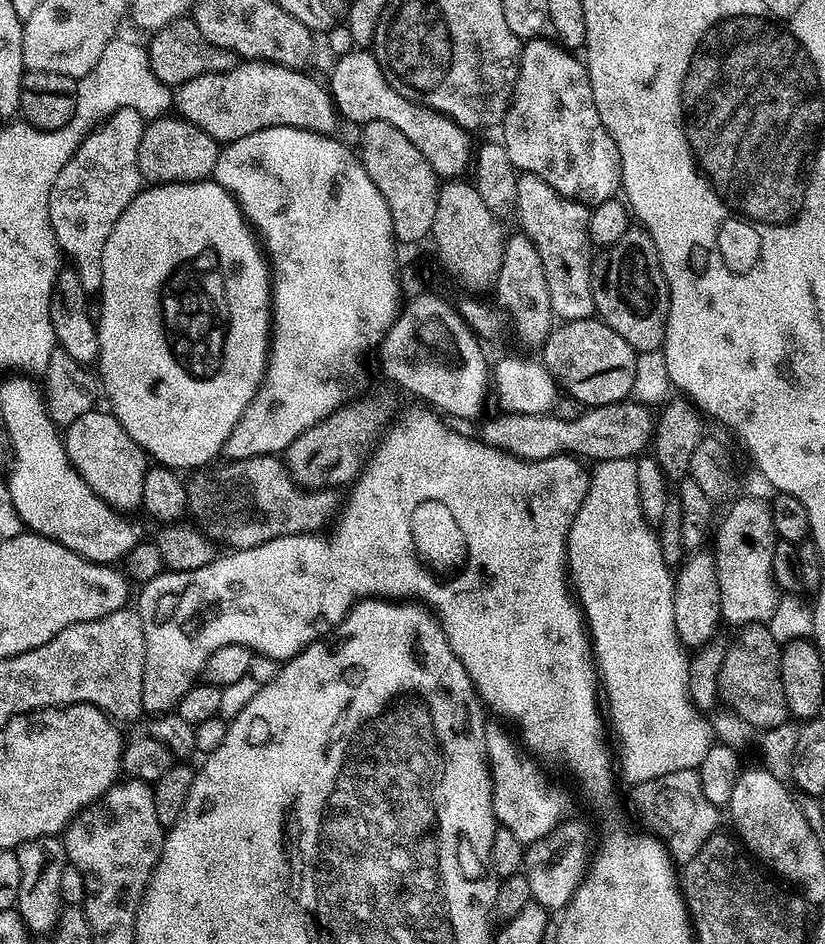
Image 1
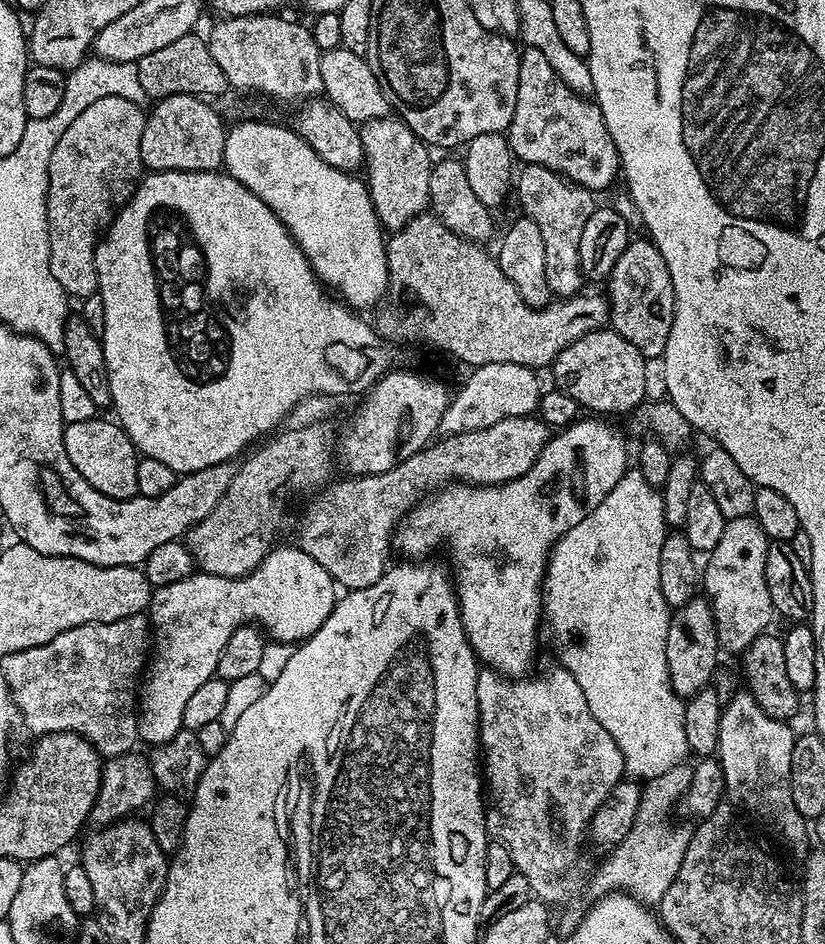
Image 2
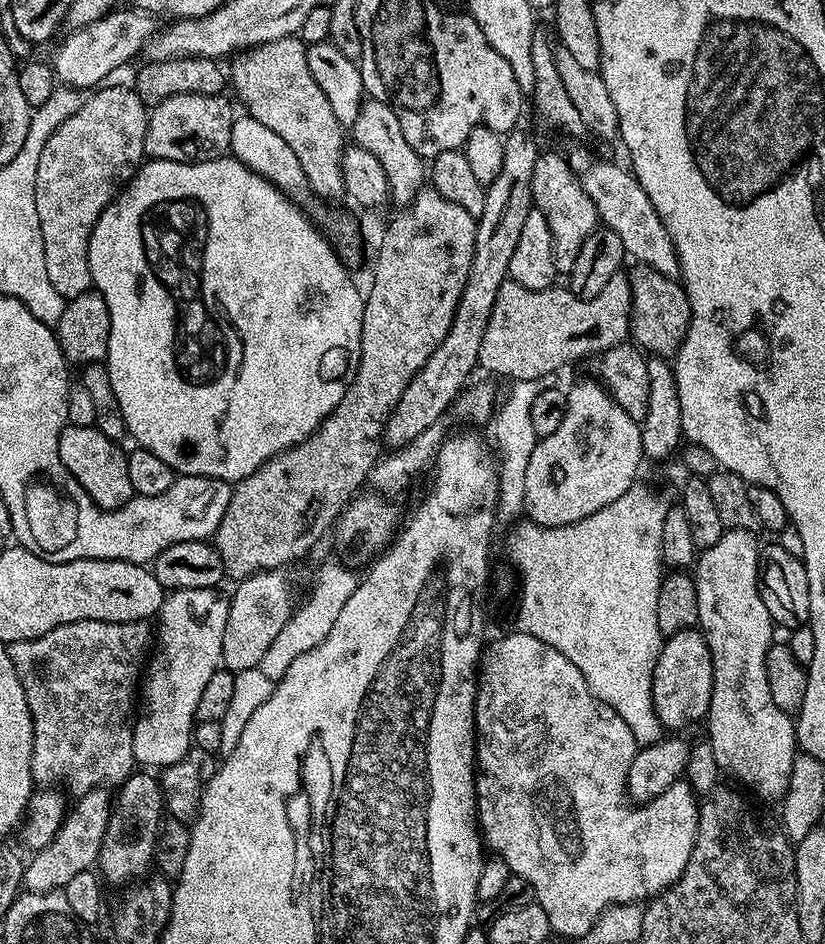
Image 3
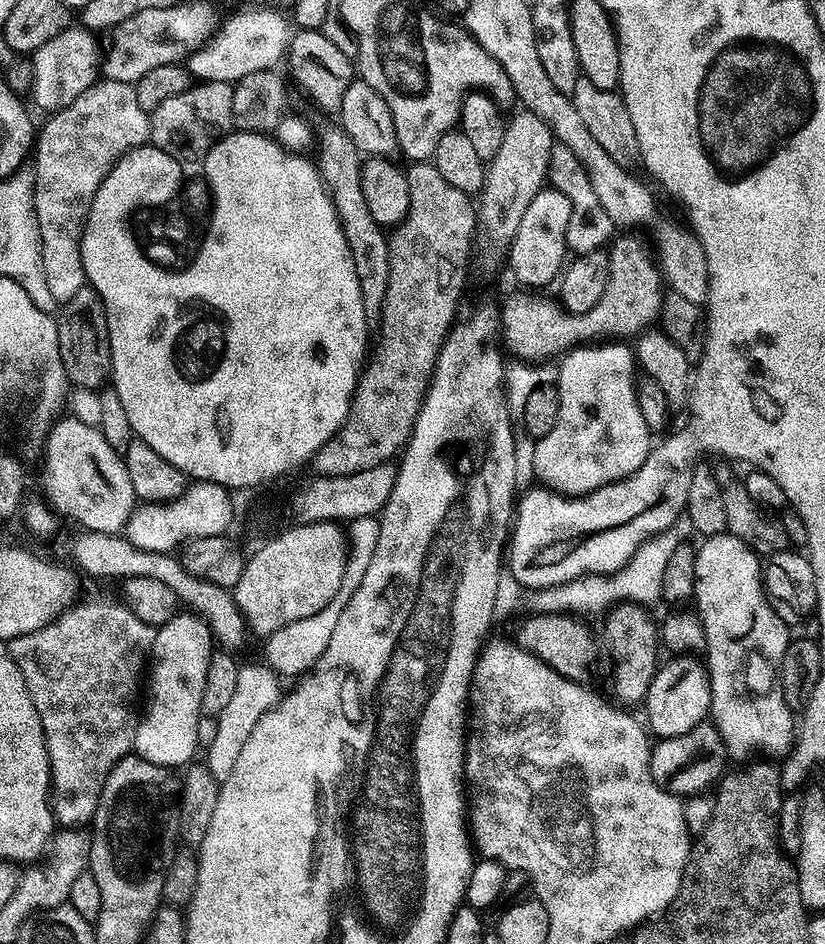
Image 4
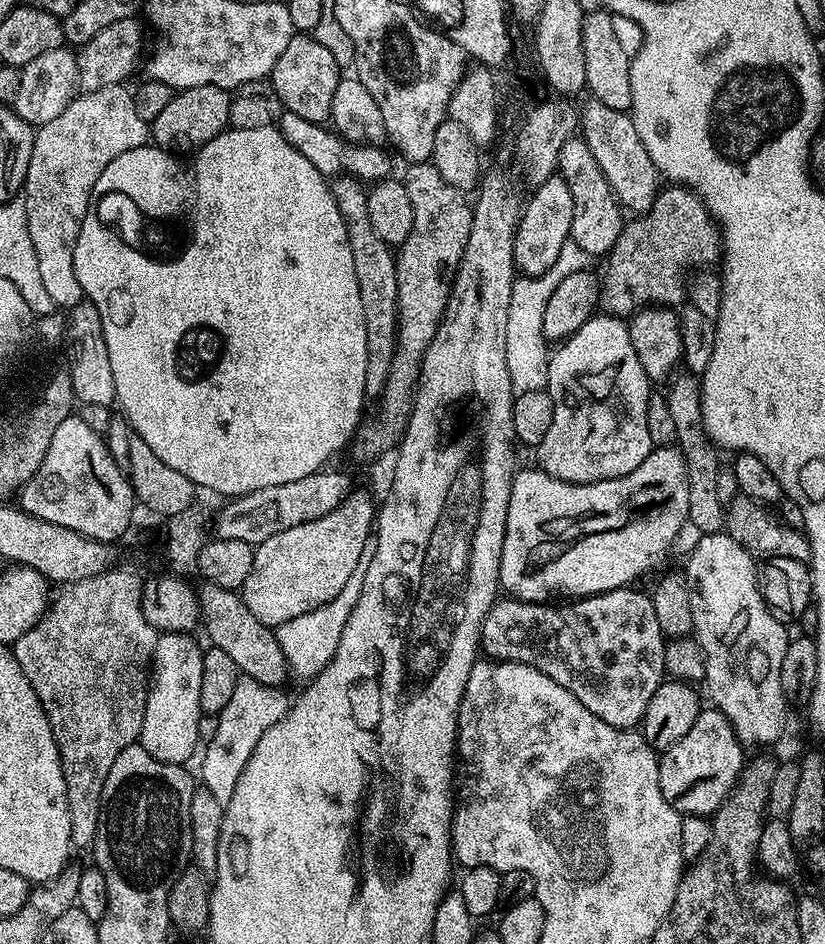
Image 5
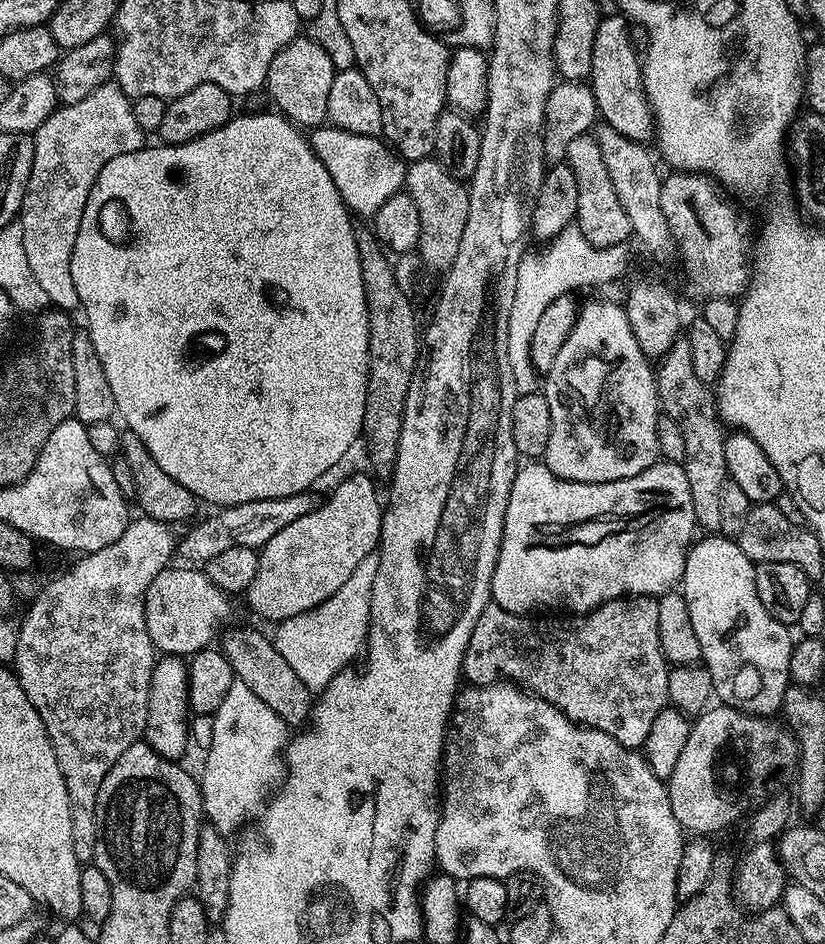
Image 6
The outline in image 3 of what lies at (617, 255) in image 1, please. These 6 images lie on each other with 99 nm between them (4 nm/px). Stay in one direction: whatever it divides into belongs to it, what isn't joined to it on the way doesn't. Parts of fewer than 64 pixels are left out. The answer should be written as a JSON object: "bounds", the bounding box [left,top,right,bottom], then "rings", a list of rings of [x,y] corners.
{"bounds":[630,266,692,358],"rings":[[[643,266],[631,273],[632,281],[632,317],[630,318],[631,343],[645,353],[661,358],[675,357],[676,351],[688,333],[688,323],[692,317],[688,295],[673,277],[658,274],[658,270]]]}

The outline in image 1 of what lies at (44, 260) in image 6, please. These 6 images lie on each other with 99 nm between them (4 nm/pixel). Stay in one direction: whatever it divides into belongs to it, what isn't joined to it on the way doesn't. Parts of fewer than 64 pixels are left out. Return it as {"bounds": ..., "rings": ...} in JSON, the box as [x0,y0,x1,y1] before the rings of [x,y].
{"bounds":[50,108,145,294],"rings":[[[119,108],[112,116],[105,120],[101,120],[78,146],[76,153],[70,158],[70,162],[66,162],[66,166],[62,166],[62,170],[58,174],[58,178],[54,178],[54,186],[50,190],[50,226],[54,230],[54,238],[58,242],[63,259],[70,263],[71,271],[76,272],[78,282],[87,290],[89,294],[99,293],[102,286],[102,246],[106,246],[106,238],[110,238],[110,230],[114,230],[114,222],[118,222],[118,218],[122,218],[122,210],[126,210],[126,206],[130,206],[130,202],[137,194],[142,191],[142,181],[140,179],[140,171],[138,170],[138,142],[142,142],[142,134],[144,133],[145,119],[138,114],[138,110],[130,110],[129,108]]]}

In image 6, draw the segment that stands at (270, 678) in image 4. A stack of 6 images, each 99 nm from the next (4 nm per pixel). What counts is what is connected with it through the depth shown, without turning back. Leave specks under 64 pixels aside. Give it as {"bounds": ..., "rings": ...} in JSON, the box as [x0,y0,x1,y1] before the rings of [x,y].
{"bounds":[200,679,288,840],"rings":[[[237,679],[212,717],[214,733],[205,753],[205,777],[200,780],[201,809],[218,834],[228,840],[238,828],[237,821],[256,807],[259,809],[267,801],[270,787],[281,783],[286,772],[281,754],[286,746],[288,730],[281,717]]]}

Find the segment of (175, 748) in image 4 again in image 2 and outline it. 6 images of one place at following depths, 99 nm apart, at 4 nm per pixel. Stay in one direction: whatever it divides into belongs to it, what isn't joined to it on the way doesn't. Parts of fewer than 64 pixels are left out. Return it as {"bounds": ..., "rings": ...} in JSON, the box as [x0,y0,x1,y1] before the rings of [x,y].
{"bounds":[136,547,338,746],"rings":[[[273,547],[268,557],[245,576],[224,578],[212,576],[209,572],[200,572],[186,577],[182,582],[174,582],[170,586],[162,586],[153,591],[152,603],[149,604],[146,613],[154,633],[154,651],[150,656],[152,676],[143,677],[142,687],[138,692],[139,712],[136,718],[136,731],[143,743],[145,740],[148,746],[165,744],[170,742],[170,738],[174,738],[174,734],[181,732],[184,728],[182,710],[186,710],[186,701],[198,690],[198,686],[202,686],[202,682],[216,676],[222,646],[230,642],[230,634],[234,634],[234,630],[256,625],[273,641],[292,646],[314,635],[319,631],[322,622],[330,618],[338,599],[336,581],[300,547],[280,547]]]}

